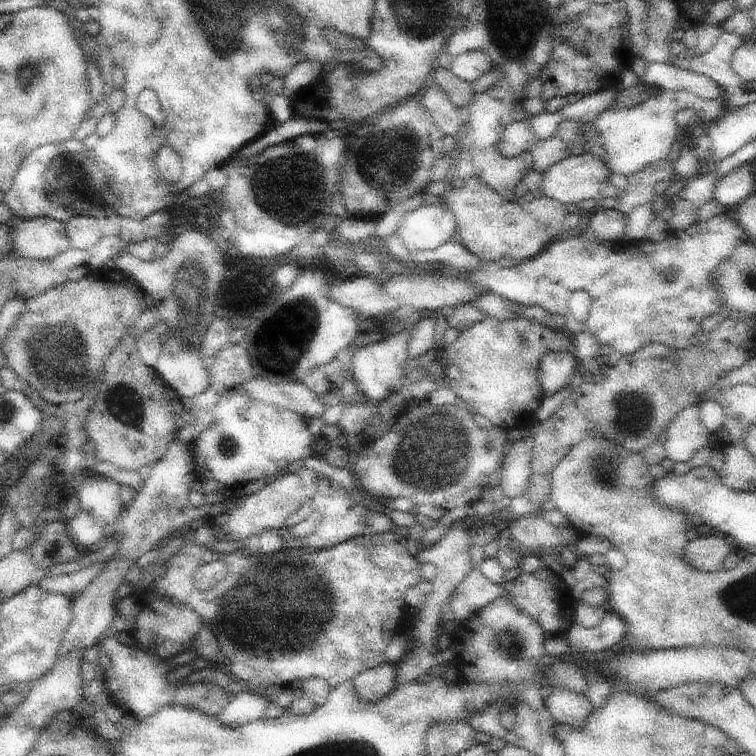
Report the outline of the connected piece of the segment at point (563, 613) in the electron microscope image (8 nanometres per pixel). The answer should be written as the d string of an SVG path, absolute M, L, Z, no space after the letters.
M549 568L537 570L535 574L525 574L519 572L515 582L511 582L507 596L511 598L513 606L525 614L529 614L547 636L557 636L557 634L567 634L569 628L575 624L573 618L573 608L577 604L573 592L569 590L569 580L563 576L557 576Z

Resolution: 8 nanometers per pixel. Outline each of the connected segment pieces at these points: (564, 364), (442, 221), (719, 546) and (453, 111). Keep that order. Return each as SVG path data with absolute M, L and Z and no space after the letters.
M549 352L539 360L539 390L541 398L553 398L567 384L575 382L575 370L579 370L577 358L571 352Z
M443 204L421 206L407 212L395 234L407 250L433 250L443 246L457 232L457 222L453 212Z
M721 534L703 536L697 538L695 542L689 542L685 548L685 560L691 562L691 566L695 566L697 570L719 572L723 568L723 560L733 552L733 548L729 546L731 540L719 536Z
M429 84L421 94L421 106L429 114L433 126L441 130L443 136L455 138L455 134L463 128L459 110L449 102L449 98L443 94L443 90L435 84Z

